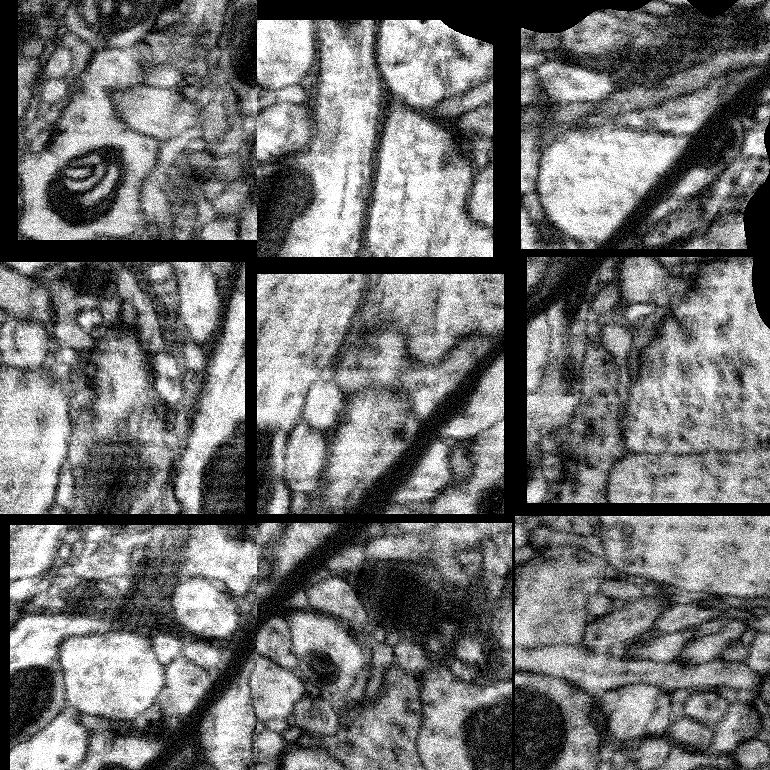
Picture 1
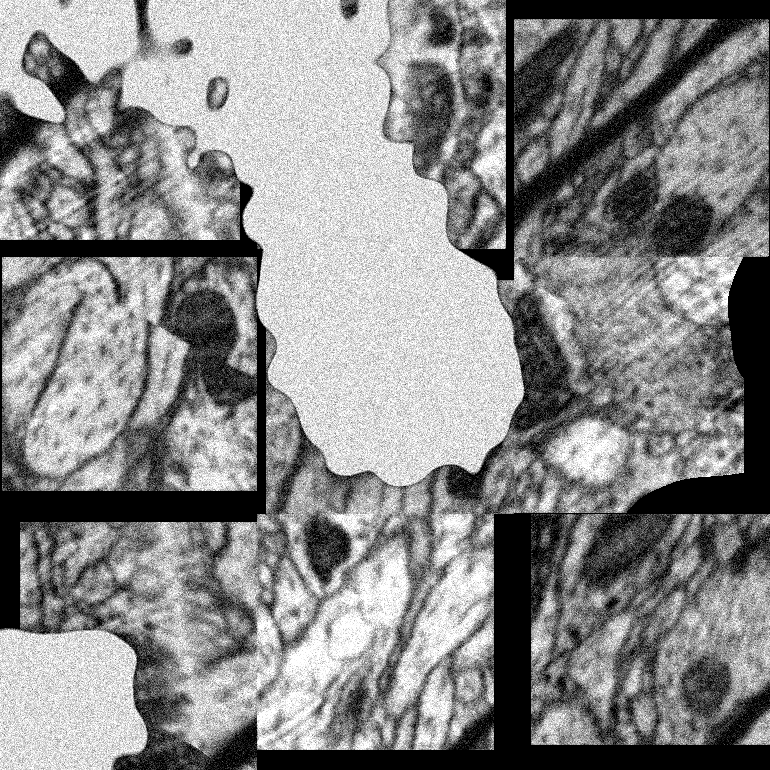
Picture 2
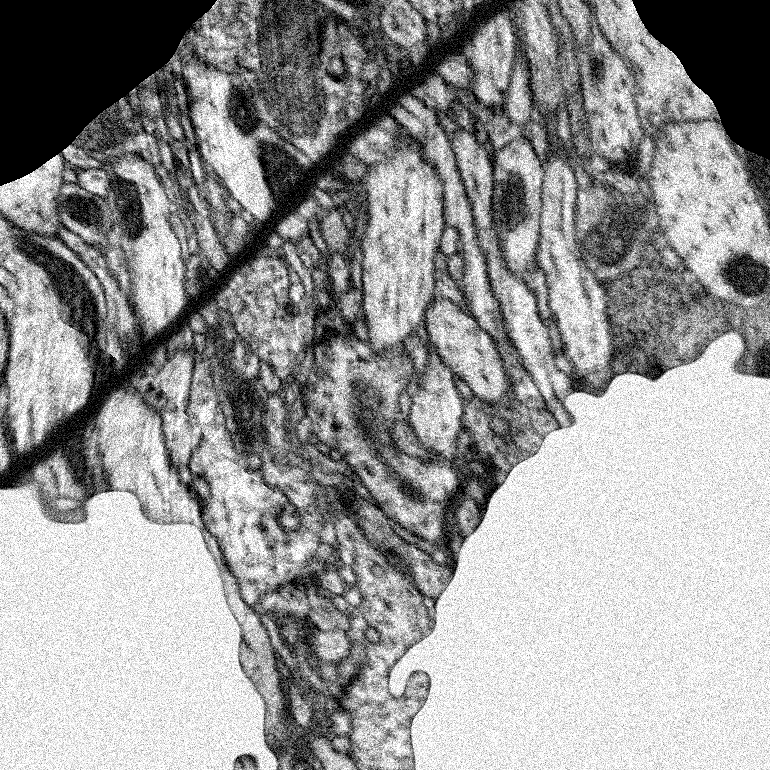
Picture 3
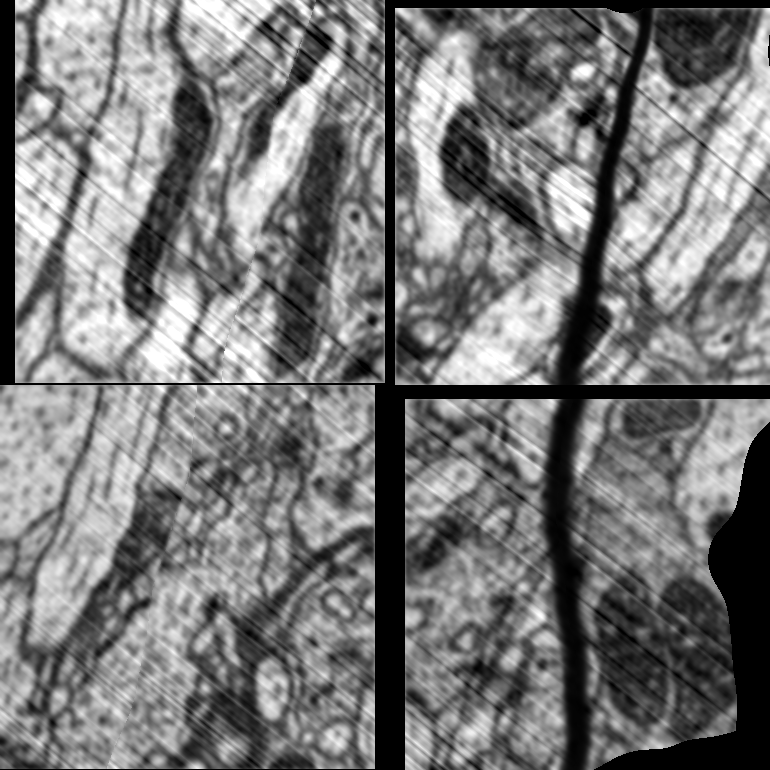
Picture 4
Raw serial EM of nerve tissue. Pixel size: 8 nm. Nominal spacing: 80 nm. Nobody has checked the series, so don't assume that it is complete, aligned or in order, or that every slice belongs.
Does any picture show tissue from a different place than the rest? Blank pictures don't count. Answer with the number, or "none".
1

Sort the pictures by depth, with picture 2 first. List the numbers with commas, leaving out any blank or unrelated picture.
2, 3, 4

